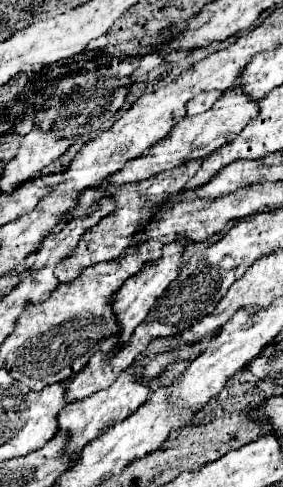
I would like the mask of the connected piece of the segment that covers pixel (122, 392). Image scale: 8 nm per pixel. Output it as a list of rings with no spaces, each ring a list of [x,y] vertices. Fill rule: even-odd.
[[[127,367],[117,377],[117,381],[111,387],[107,387],[105,391],[97,391],[85,399],[81,399],[81,401],[65,405],[65,409],[59,415],[59,425],[61,425],[61,429],[69,431],[69,437],[71,437],[71,441],[67,445],[67,453],[81,451],[89,441],[97,439],[109,427],[123,421],[131,413],[135,413],[137,407],[143,405],[147,399],[149,399],[149,387],[145,385],[145,381],[141,381],[141,371],[137,367]]]

